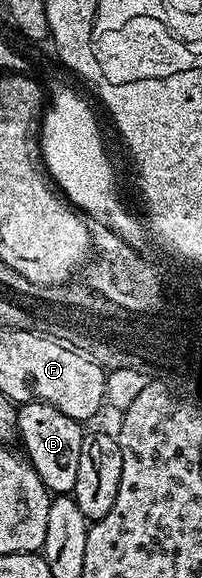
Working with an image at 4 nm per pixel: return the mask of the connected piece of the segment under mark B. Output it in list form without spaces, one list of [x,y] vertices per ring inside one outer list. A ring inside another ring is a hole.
[[[23,402],[17,406],[17,433],[23,453],[35,468],[39,480],[49,489],[50,495],[72,495],[75,476],[79,476],[79,452],[83,448],[82,423],[59,412],[46,402]]]

